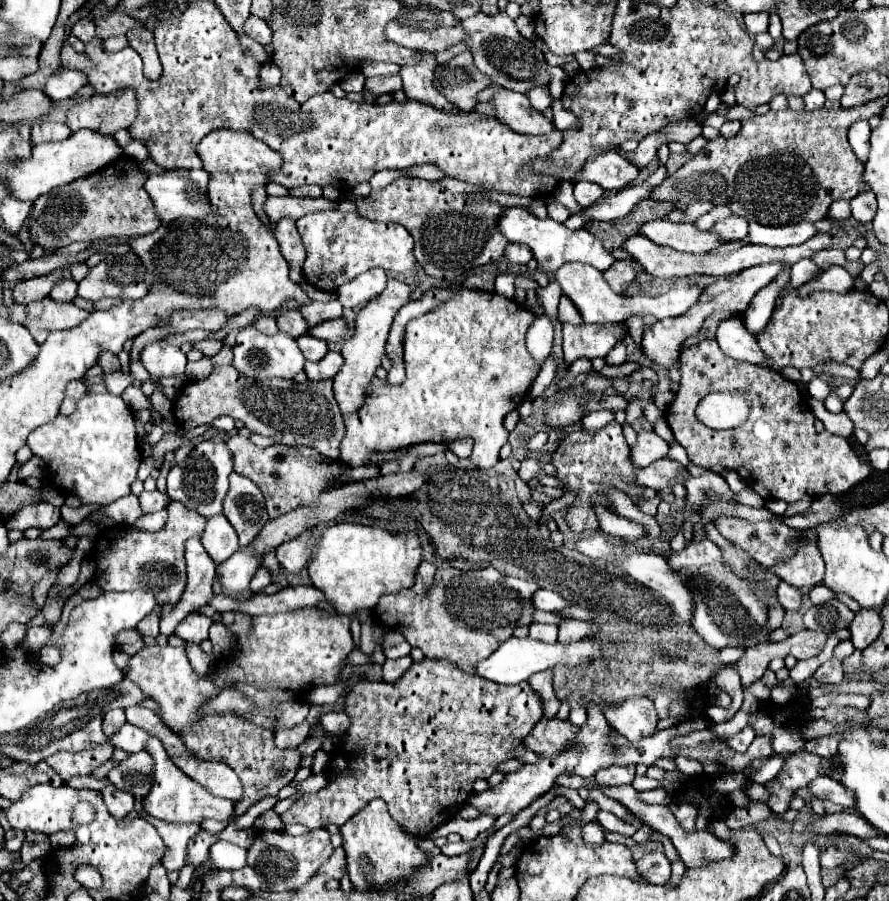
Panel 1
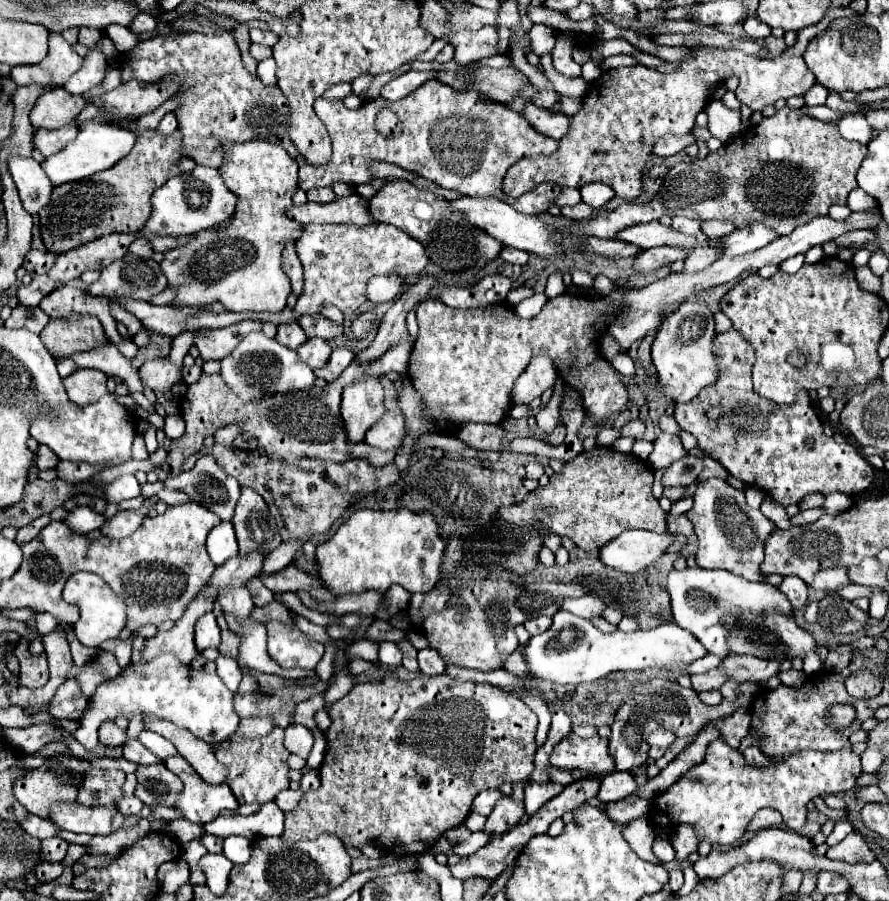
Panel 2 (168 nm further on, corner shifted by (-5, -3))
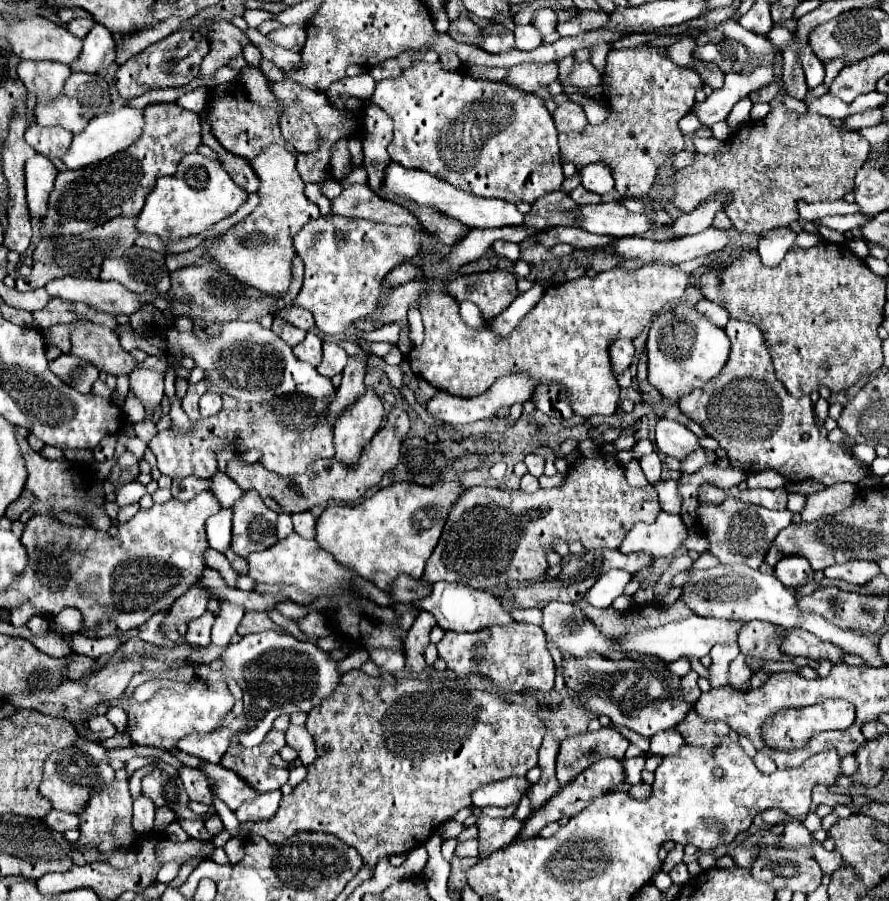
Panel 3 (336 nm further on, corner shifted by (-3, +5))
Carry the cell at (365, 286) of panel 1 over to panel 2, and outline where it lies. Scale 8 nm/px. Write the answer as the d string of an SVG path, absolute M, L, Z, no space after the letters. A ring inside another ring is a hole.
M375 276L367 284L367 300L371 304L385 304L401 294L403 280L399 276Z

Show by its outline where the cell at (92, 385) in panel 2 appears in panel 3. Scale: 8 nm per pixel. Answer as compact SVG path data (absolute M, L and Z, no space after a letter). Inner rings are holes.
M61 354L53 362L49 362L49 370L65 384L79 390L81 394L89 394L93 382L99 378L99 370L93 364L71 354Z

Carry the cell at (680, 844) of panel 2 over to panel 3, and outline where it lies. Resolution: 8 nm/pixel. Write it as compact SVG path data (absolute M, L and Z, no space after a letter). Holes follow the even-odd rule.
M677 844L677 846L667 854L667 858L663 860L663 872L669 874L671 868L677 866L677 864L681 864L681 862L683 862L683 846Z

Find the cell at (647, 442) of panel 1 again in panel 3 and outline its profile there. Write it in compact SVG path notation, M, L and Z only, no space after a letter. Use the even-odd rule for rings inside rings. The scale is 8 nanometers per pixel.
M661 418L655 426L657 430L657 448L665 456L673 456L677 460L687 458L693 450L699 448L699 438L683 424L675 420Z

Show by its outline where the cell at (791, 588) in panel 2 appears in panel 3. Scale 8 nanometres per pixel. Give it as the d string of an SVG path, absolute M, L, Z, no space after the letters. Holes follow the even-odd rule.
M791 554L781 558L781 562L775 564L775 576L787 586L787 588L799 588L811 578L813 570L801 554Z

